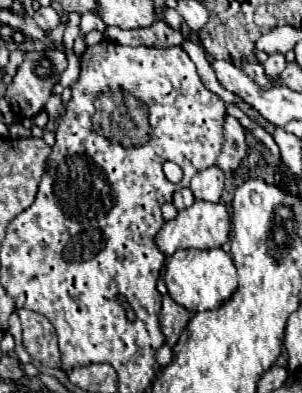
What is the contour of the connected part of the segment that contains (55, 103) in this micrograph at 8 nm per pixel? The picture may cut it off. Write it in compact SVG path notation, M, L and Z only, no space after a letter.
M50 96L50 100L48 100L48 104L46 104L44 110L48 112L48 116L50 116L52 120L60 118L60 112L62 112L62 98L60 98L60 96Z

